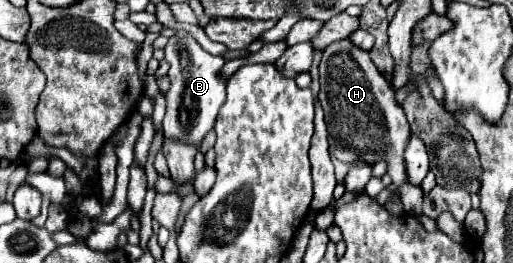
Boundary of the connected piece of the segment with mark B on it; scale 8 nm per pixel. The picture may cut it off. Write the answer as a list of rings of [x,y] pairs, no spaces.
[[[178,30],[164,48],[166,60],[170,62],[170,90],[166,94],[166,118],[164,138],[176,138],[200,148],[204,136],[214,128],[216,114],[226,100],[226,80],[220,76],[224,58],[208,54],[188,32]]]

